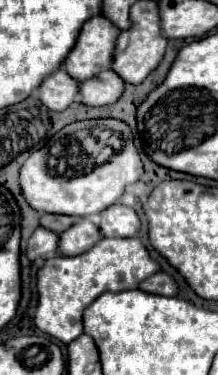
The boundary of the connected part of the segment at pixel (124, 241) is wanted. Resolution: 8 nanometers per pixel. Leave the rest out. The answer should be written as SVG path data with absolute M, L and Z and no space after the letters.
M101 238L85 254L47 258L45 266L37 272L39 304L33 322L41 332L69 344L83 334L83 310L97 296L103 292L133 290L157 270L157 262L151 260L139 238Z

